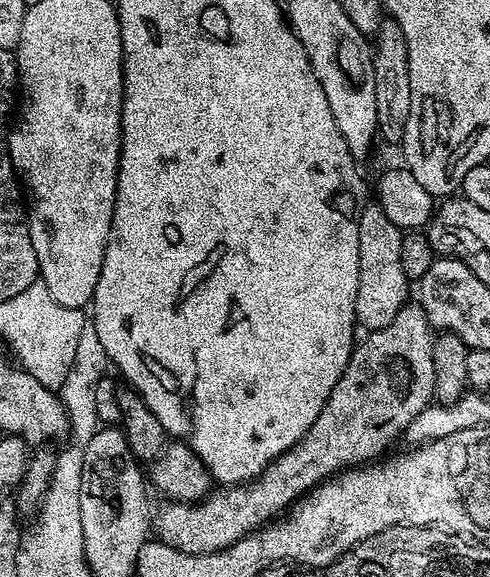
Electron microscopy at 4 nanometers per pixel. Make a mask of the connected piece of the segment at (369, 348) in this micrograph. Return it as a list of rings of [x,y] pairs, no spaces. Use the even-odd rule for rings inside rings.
[[[405,304],[398,316],[386,328],[371,331],[364,343],[352,351],[348,367],[342,372],[334,392],[326,400],[318,420],[310,424],[310,432],[298,440],[285,454],[275,458],[260,473],[259,478],[243,484],[221,489],[221,494],[213,493],[210,500],[190,502],[165,501],[165,506],[155,507],[151,519],[151,529],[155,537],[170,548],[178,548],[187,554],[218,554],[235,542],[242,541],[262,526],[269,525],[277,516],[283,515],[293,504],[300,501],[321,483],[327,482],[345,468],[356,468],[361,464],[379,459],[384,449],[404,431],[426,407],[434,402],[434,360],[432,359],[432,339],[434,331],[426,320],[426,312],[418,304]]]

